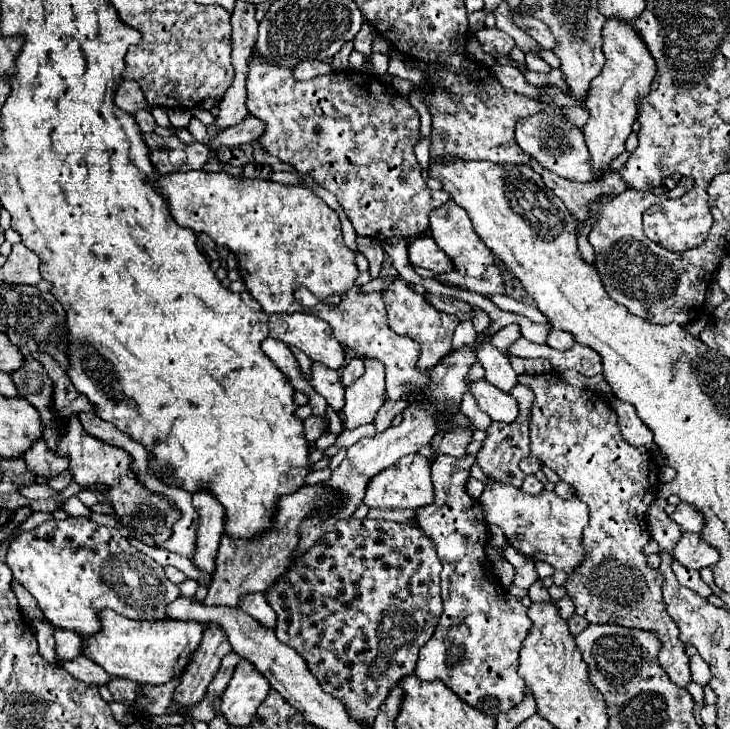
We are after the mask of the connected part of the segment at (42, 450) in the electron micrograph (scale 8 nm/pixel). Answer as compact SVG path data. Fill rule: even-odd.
M43 439L37 441L37 445L33 445L25 455L23 455L27 469L33 475L41 475L41 477L57 477L63 471L69 469L69 459L67 457L59 457L57 453L49 451L49 447L45 445Z

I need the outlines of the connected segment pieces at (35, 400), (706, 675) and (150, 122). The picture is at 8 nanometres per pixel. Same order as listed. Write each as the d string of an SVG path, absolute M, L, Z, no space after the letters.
M31 355L25 361L25 367L11 373L13 383L17 385L17 391L21 397L29 399L31 405L37 407L41 413L43 423L55 425L55 413L51 411L51 397L53 397L53 383L47 377L41 363L37 363Z
M699 653L691 657L691 675L693 675L693 681L699 685L707 685L711 681L711 669Z
M139 111L139 113L135 113L133 117L135 117L135 121L137 121L137 125L139 125L139 129L141 129L143 133L155 129L155 119L153 119L153 115L151 115L149 111Z

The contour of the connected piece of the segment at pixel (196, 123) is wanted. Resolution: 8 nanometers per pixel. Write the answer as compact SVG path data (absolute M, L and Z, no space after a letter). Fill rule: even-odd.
M193 117L186 128L197 142L215 151L215 148L210 145L210 136L208 135L207 127L200 120Z

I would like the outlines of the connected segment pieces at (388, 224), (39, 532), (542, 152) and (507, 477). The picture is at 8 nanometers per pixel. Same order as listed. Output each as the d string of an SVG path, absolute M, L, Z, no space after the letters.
M253 55L247 109L267 125L259 139L261 147L331 191L359 237L385 241L423 233L429 227L429 213L451 199L443 189L431 191L421 177L413 153L419 141L417 109L375 75L333 71L319 81L295 81L291 69L273 67Z
M67 517L65 521L51 519L35 527L33 531L21 533L9 547L7 565L11 567L13 577L37 599L39 609L51 625L75 631L83 639L97 633L99 613L103 609L113 609L115 613L127 619L163 621L167 619L167 605L179 597L179 587L167 579L161 565L157 565L151 557L131 547L119 529L97 525L87 517Z
M541 95L541 101L545 105L549 105L549 111L545 111L543 115L533 115L533 117L525 117L517 123L515 129L515 137L517 143L523 151L531 153L533 159L547 171L569 179L569 181L595 181L593 179L593 171L591 171L591 163L589 163L589 151L585 147L583 141L583 133L579 127L571 125L563 115L561 115L561 107L557 107L549 95Z
M517 385L511 391L511 395L517 399L521 415L517 417L513 425L497 423L497 421L491 423L491 427L487 429L487 439L483 441L483 447L477 455L477 463L481 465L483 473L487 473L489 477L495 477L497 481L503 481L513 487L521 487L525 473L519 469L519 461L529 457L529 415L531 415L531 405L533 405L533 393L525 385Z

